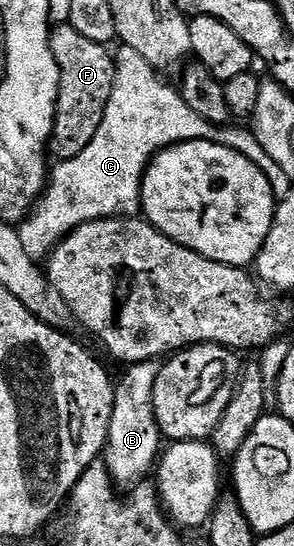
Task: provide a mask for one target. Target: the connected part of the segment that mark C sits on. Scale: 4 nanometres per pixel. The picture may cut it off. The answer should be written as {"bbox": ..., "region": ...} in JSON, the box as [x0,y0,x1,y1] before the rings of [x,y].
{"bbox":[17,46,217,261],"region":[[[120,46],[117,51],[117,58],[115,59],[115,88],[109,97],[109,105],[105,109],[105,117],[101,121],[101,129],[97,129],[97,137],[93,137],[93,141],[89,141],[89,145],[85,145],[85,149],[81,149],[81,153],[77,153],[77,157],[72,159],[62,160],[58,164],[59,168],[52,170],[49,175],[49,182],[37,204],[32,210],[31,214],[18,224],[17,230],[21,237],[21,243],[25,245],[25,253],[29,253],[31,259],[36,261],[43,261],[50,256],[51,252],[55,250],[58,243],[63,242],[71,232],[76,231],[81,225],[92,223],[95,219],[110,219],[112,217],[131,217],[140,210],[141,196],[143,194],[143,177],[147,173],[147,168],[151,166],[151,160],[159,154],[160,151],[166,151],[168,147],[175,146],[176,143],[189,143],[192,139],[210,139],[216,138],[215,131],[217,131],[216,124],[210,123],[201,117],[201,113],[193,113],[193,109],[189,109],[187,102],[183,100],[182,94],[178,90],[175,91],[169,84],[163,83],[163,79],[158,70],[149,65],[149,61],[145,61],[145,57],[141,57],[141,53],[137,53],[137,49],[132,47]]]}

